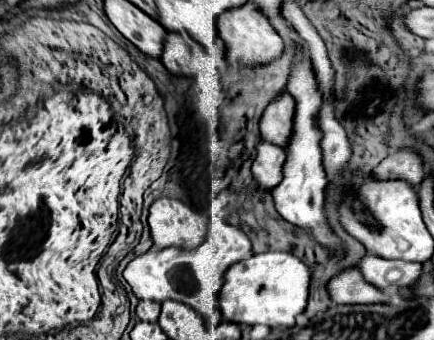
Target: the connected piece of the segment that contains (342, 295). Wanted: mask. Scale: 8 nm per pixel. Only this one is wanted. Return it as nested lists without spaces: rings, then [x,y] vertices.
[[[345,268],[327,282],[327,292],[337,304],[371,304],[389,302],[379,288],[367,284],[357,268]]]

